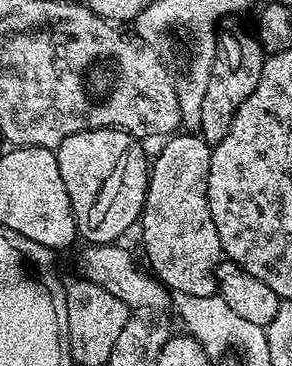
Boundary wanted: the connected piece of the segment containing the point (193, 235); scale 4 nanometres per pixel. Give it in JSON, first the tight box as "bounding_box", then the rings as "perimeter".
{"bounding_box":[142,134,222,298],"perimeter":[[[173,134],[163,141],[164,144],[157,154],[156,160],[151,161],[150,171],[148,173],[148,193],[144,199],[144,215],[142,217],[142,228],[144,224],[144,252],[148,255],[146,261],[147,267],[151,269],[157,280],[164,285],[165,288],[173,293],[181,292],[182,294],[198,294],[198,298],[206,298],[207,296],[217,293],[216,290],[216,268],[222,259],[222,249],[220,239],[218,238],[218,230],[214,226],[214,218],[210,218],[210,206],[208,205],[208,171],[210,170],[210,158],[212,157],[213,145],[205,142],[204,137],[199,134],[193,136],[180,136],[181,134]]]}

